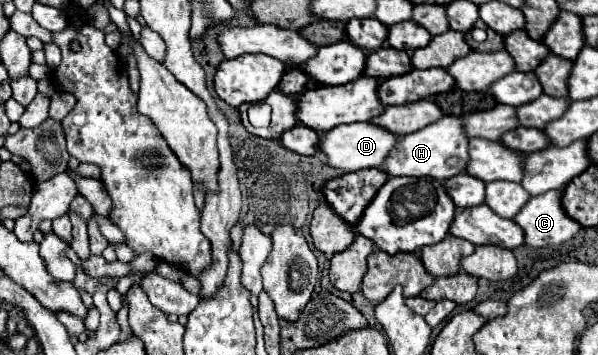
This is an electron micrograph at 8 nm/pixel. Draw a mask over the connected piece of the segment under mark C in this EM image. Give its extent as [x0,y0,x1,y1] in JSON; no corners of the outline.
[514,189,580,247]

